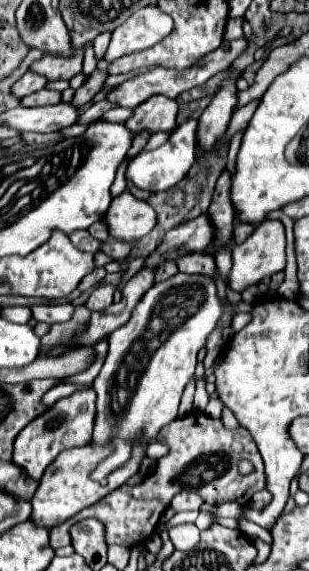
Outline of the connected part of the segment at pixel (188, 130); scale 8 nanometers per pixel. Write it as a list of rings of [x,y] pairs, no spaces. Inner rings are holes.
[[[189,120],[177,126],[163,146],[155,150],[143,150],[137,158],[133,158],[133,162],[129,162],[127,178],[133,180],[135,186],[149,192],[161,192],[173,188],[177,182],[181,182],[187,176],[189,168],[195,164],[195,128],[197,128],[197,120]]]

